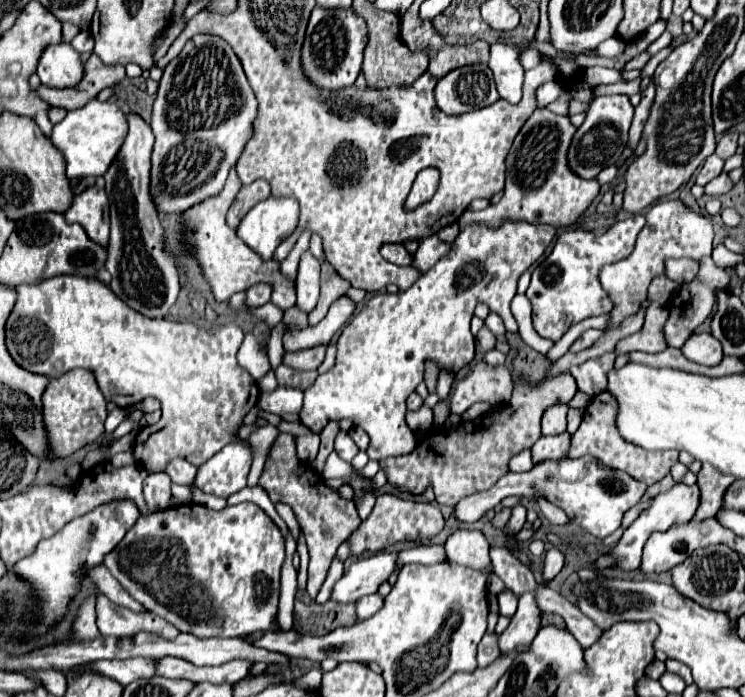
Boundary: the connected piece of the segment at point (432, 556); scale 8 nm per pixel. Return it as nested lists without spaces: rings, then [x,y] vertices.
[[[413,546],[407,550],[401,550],[397,556],[397,570],[389,576],[388,582],[392,586],[397,581],[399,570],[409,564],[409,562],[419,562],[419,564],[435,564],[435,562],[443,562],[445,560],[445,552],[443,546]]]

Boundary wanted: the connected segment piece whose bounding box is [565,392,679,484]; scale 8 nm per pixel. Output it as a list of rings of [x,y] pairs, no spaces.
[[[607,392],[595,396],[591,400],[591,404],[585,408],[583,422],[581,422],[579,430],[573,434],[573,440],[571,440],[571,446],[569,446],[569,452],[565,454],[565,458],[581,458],[585,454],[591,454],[607,468],[623,470],[623,472],[631,474],[633,478],[637,478],[639,482],[645,482],[645,484],[659,482],[665,474],[669,474],[669,468],[677,462],[679,452],[677,450],[649,452],[649,450],[641,450],[641,448],[621,440],[621,436],[617,434],[615,416],[617,416],[617,404],[613,402],[613,396]]]

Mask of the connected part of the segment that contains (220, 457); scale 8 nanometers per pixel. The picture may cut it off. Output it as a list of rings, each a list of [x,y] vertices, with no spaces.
[[[229,444],[205,462],[195,478],[195,486],[205,494],[229,498],[247,486],[247,474],[251,468],[251,454],[243,444]]]

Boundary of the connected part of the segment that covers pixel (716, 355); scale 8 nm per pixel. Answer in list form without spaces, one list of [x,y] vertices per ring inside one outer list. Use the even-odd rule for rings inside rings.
[[[709,332],[693,334],[681,350],[683,350],[685,358],[689,358],[697,364],[705,364],[705,366],[717,366],[723,358],[721,356],[721,342],[717,338],[713,338]]]

